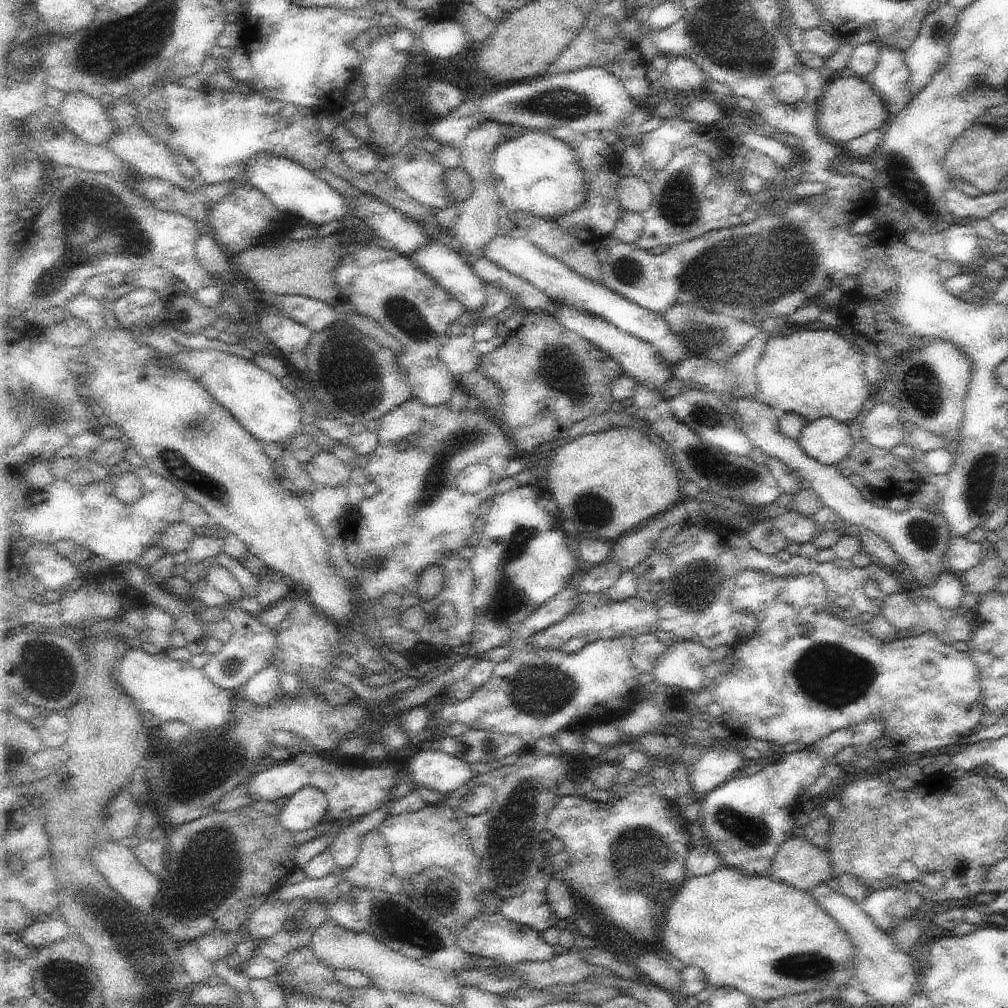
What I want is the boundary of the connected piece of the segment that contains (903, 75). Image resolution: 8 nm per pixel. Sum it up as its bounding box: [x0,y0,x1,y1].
[869,45,914,118]

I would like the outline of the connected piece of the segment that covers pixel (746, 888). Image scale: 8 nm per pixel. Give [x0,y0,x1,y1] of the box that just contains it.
[660,867,855,1002]

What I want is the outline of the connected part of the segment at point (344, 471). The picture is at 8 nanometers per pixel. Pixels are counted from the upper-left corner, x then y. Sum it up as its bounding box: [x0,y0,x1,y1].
[303,451,351,486]

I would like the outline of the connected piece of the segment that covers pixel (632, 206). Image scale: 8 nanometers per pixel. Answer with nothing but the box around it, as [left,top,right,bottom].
[617,174,653,214]

